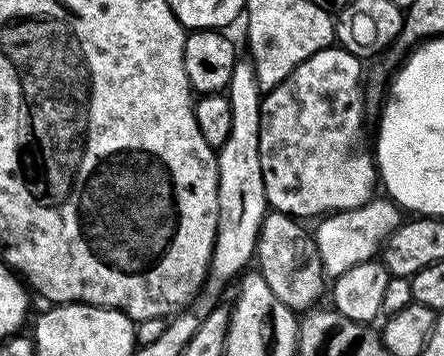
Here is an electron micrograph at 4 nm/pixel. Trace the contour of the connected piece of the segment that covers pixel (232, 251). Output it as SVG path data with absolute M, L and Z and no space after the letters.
M237 63L229 79L227 95L231 104L231 134L227 134L227 142L223 142L217 152L219 222L207 277L208 287L213 288L223 287L232 276L240 277L250 267L257 251L261 223L267 211L263 170L259 162L259 126L263 94L257 88L257 76L253 73L252 63Z

